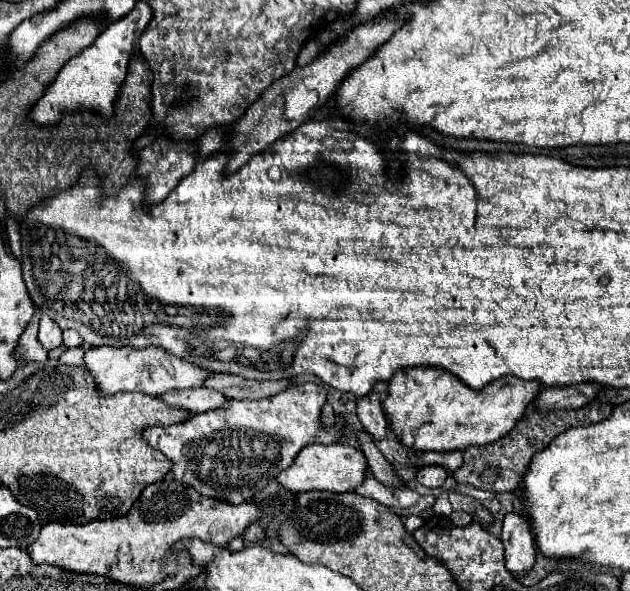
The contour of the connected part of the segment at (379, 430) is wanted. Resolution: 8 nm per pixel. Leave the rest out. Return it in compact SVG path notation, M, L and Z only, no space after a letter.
M369 393L367 397L357 401L357 417L363 429L377 441L387 437L387 421L381 409L381 401L377 393Z

